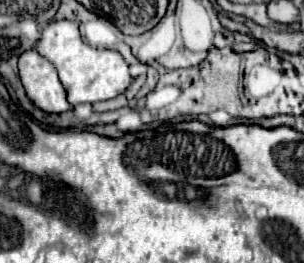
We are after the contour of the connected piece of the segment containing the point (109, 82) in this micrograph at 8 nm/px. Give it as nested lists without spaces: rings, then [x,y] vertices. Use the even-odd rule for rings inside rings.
[[[55,20],[47,24],[43,30],[39,42],[37,42],[37,52],[43,54],[47,60],[51,60],[59,72],[59,78],[67,90],[67,100],[71,106],[89,102],[103,102],[111,100],[119,94],[125,94],[129,84],[133,82],[129,74],[129,64],[117,50],[99,50],[81,40],[79,26],[71,20]]]

